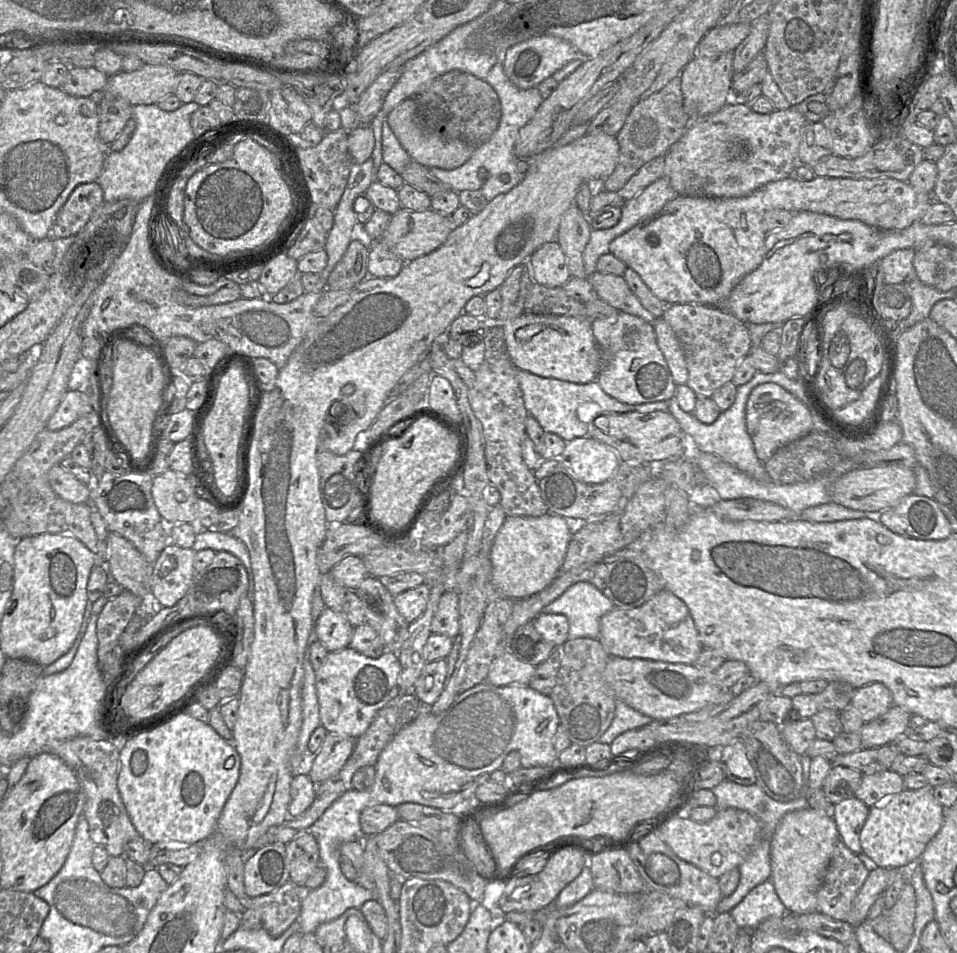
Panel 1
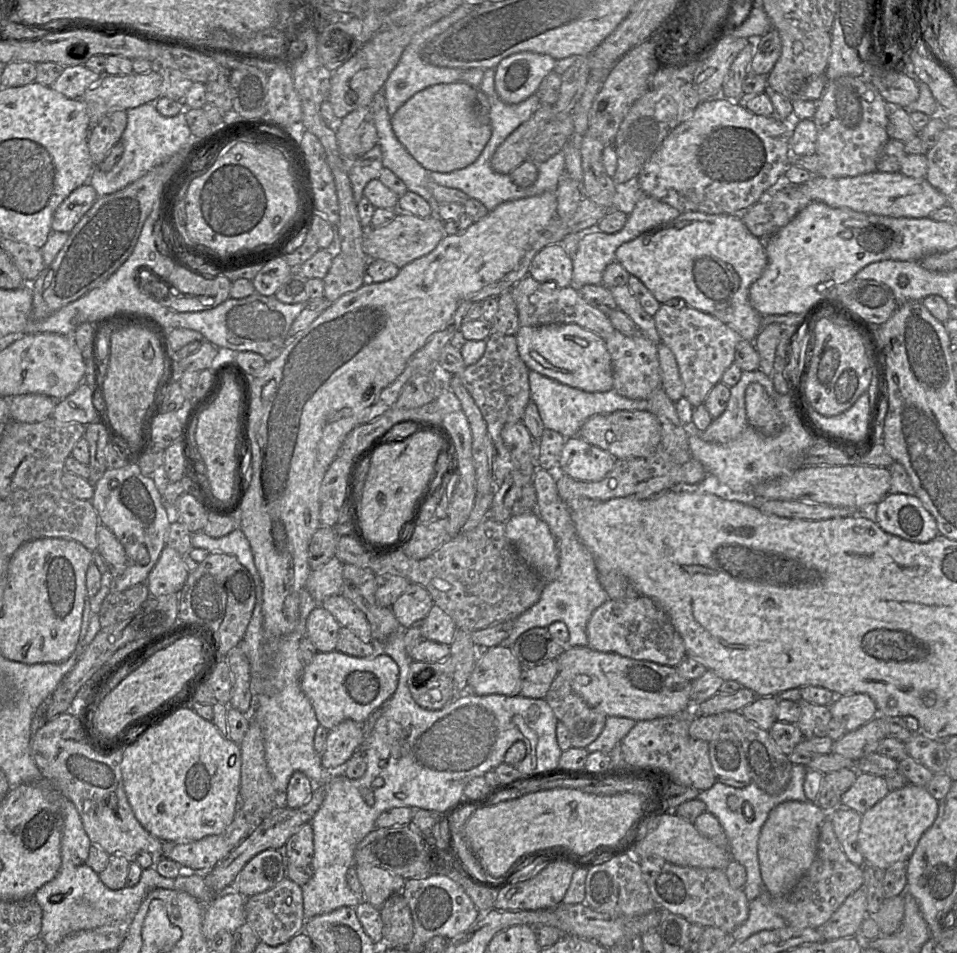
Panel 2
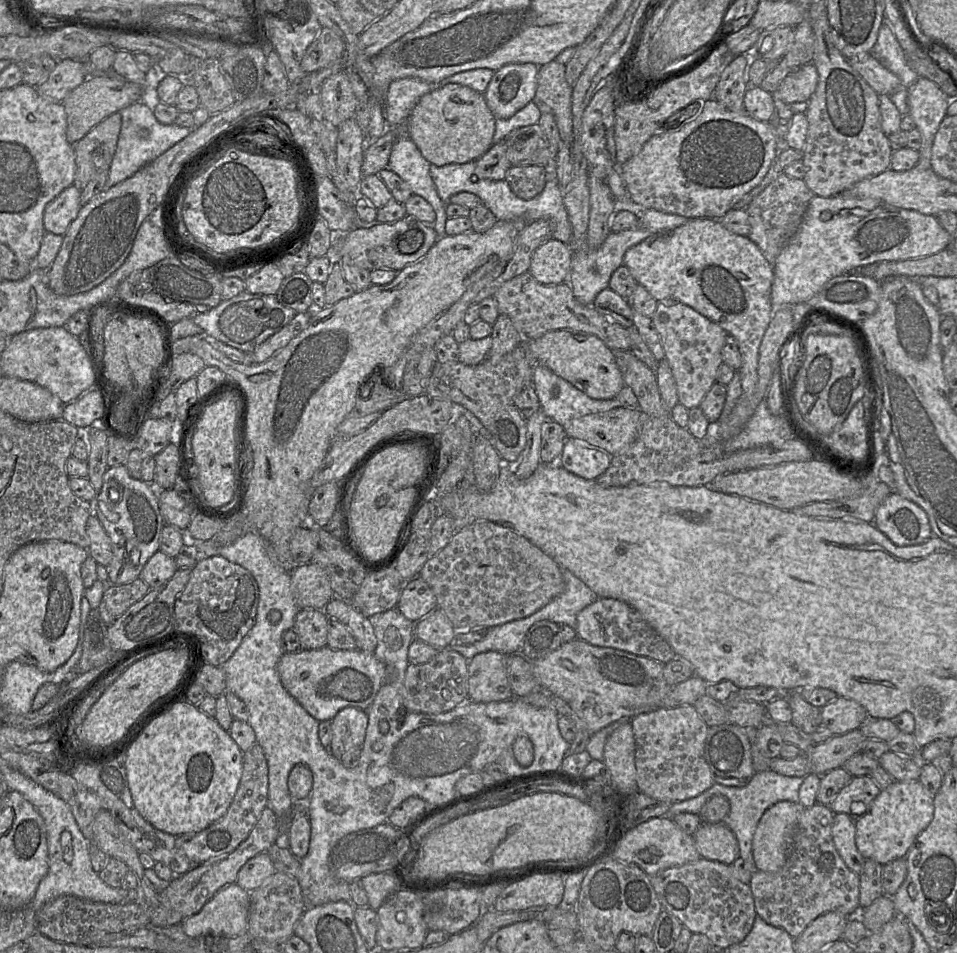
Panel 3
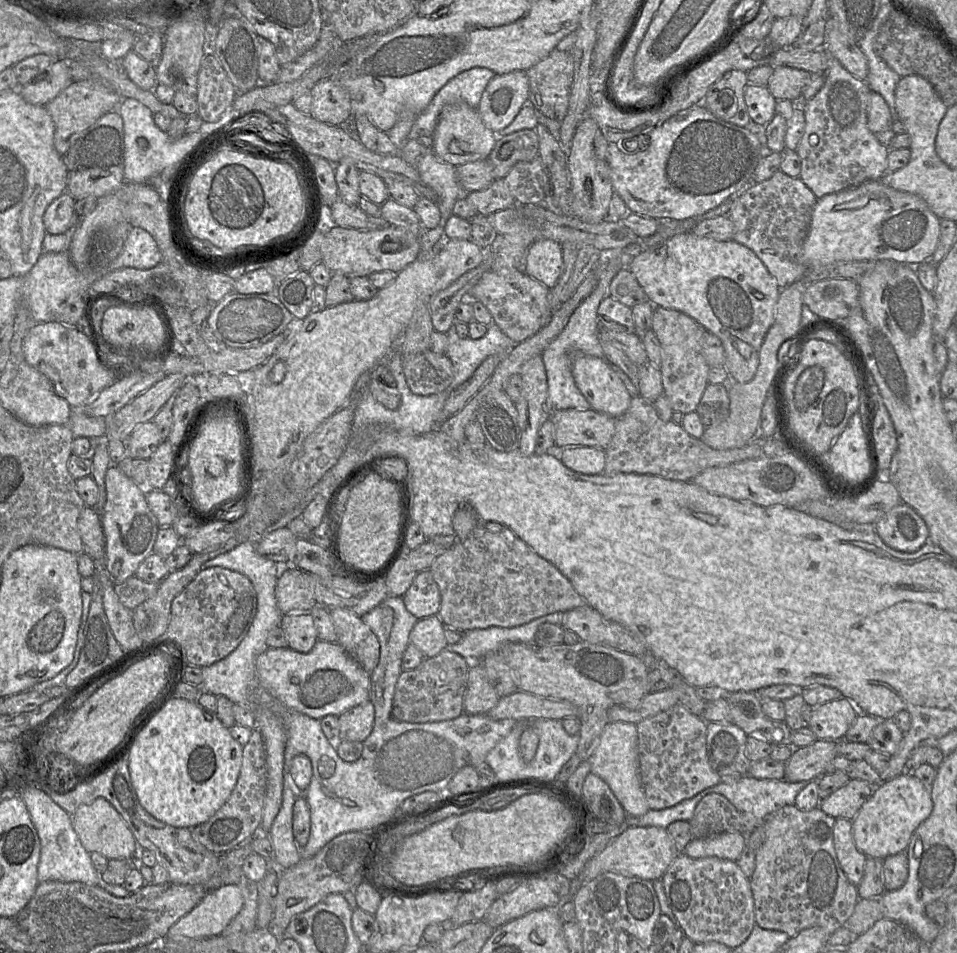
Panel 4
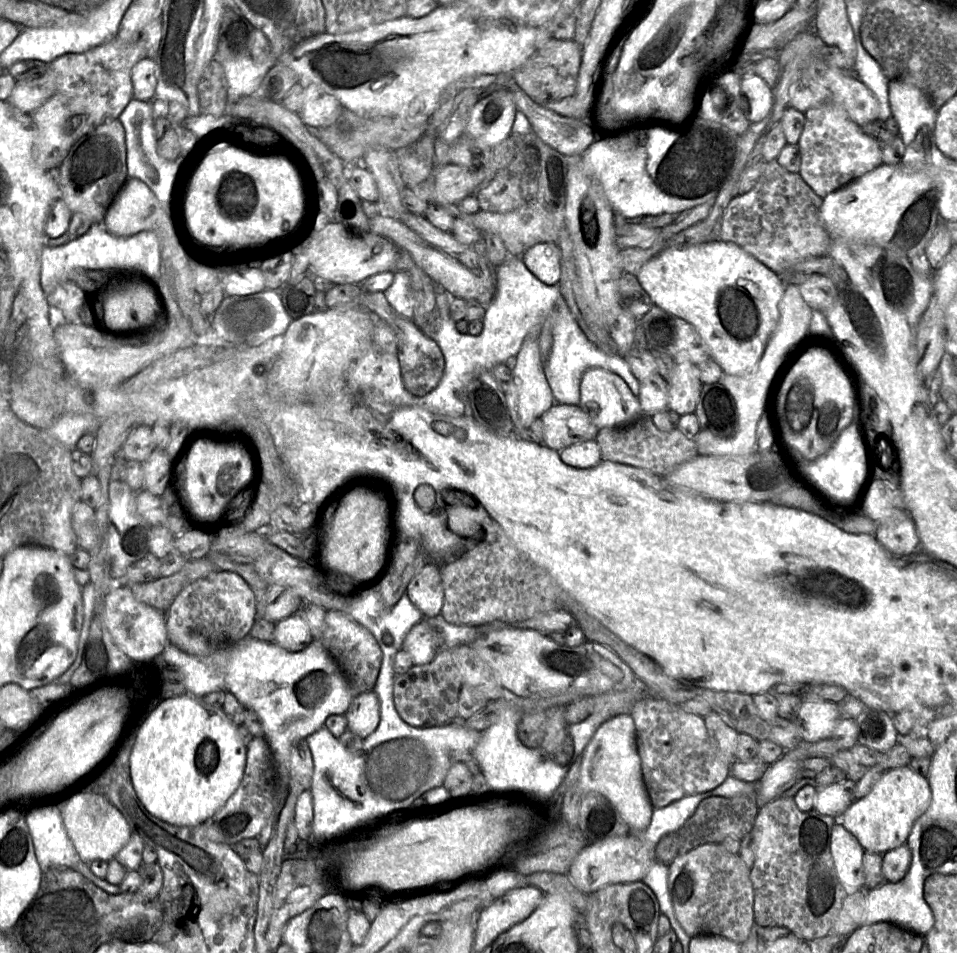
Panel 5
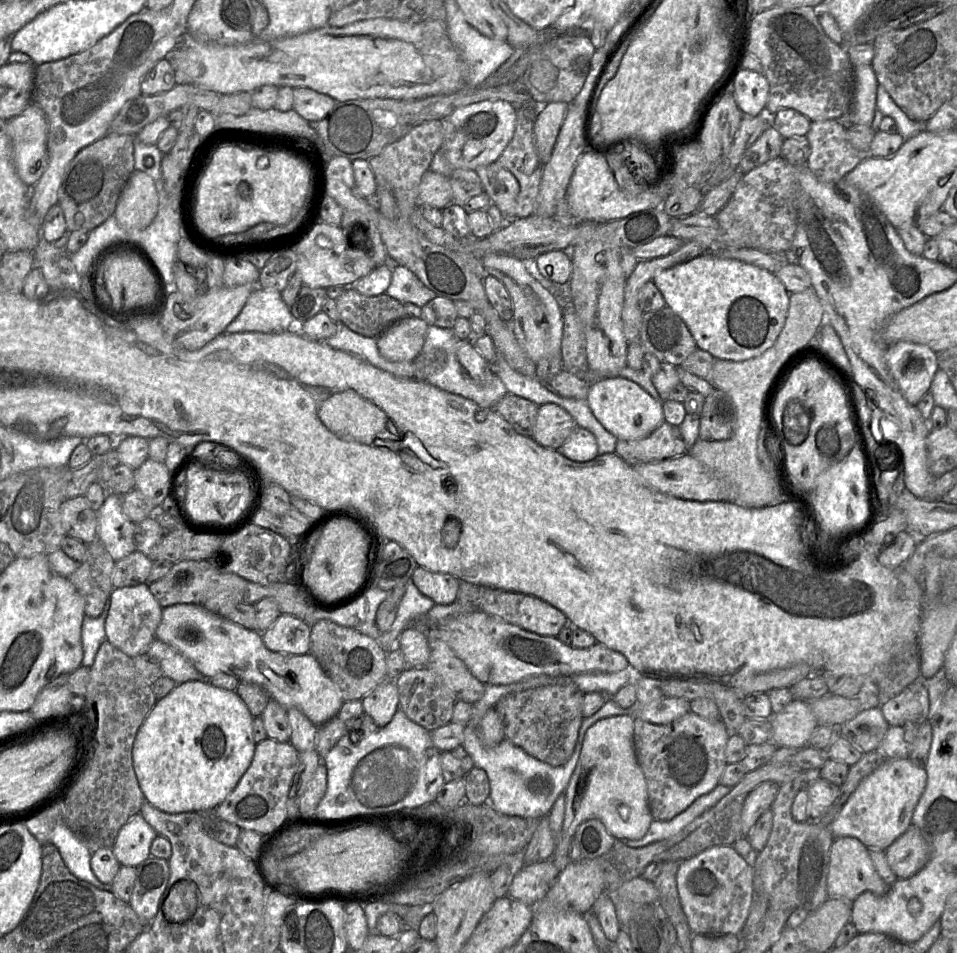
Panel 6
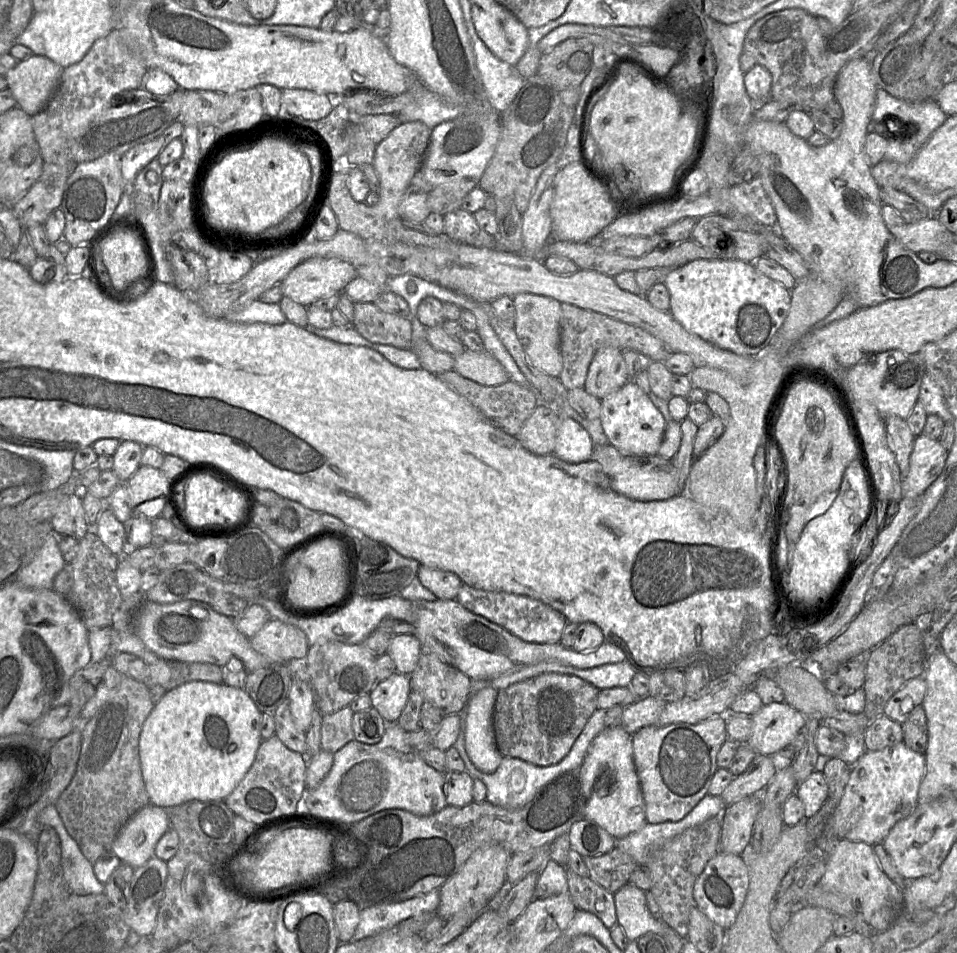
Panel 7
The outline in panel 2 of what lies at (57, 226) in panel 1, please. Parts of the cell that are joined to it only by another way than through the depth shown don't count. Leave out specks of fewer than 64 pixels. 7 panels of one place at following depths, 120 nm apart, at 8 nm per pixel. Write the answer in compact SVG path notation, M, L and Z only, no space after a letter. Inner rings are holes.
M87 182L71 192L53 214L51 228L69 233L98 198L95 189Z

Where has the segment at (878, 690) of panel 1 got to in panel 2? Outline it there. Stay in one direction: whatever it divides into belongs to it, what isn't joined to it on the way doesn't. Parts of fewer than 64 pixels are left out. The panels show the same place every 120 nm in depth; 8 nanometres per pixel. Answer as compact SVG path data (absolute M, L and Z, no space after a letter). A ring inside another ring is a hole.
M864 693L837 696L829 705L833 719L850 732L867 724L878 715L873 699Z

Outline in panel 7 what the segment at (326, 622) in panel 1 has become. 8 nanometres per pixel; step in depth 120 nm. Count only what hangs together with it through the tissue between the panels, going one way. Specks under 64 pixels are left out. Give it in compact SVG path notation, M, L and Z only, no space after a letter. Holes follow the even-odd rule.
M270 619L250 638L252 648L272 663L304 659L309 649L305 633L298 627Z

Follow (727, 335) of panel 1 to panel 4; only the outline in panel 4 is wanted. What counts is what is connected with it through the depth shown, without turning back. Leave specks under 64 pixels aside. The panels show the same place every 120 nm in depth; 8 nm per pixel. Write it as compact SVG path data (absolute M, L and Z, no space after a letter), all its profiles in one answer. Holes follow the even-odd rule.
M656 307L653 315L652 330L660 341L662 363L660 371L664 394L669 399L674 411L687 414L694 412L709 384L707 364L700 345L700 338L707 331L689 315L674 309Z

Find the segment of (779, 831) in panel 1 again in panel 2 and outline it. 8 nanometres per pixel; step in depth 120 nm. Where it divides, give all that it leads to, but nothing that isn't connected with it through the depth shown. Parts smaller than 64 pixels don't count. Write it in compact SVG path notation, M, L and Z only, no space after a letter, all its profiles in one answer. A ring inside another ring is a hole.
M786 801L773 808L758 840L758 860L764 890L772 897L790 893L815 859L820 826L828 813L816 802Z

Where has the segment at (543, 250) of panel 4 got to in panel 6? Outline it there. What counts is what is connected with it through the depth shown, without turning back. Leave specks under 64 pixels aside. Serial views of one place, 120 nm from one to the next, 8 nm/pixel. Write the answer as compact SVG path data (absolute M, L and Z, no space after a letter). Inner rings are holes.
M551 250L541 253L533 264L543 277L556 285L567 285L571 279L573 263L568 251Z

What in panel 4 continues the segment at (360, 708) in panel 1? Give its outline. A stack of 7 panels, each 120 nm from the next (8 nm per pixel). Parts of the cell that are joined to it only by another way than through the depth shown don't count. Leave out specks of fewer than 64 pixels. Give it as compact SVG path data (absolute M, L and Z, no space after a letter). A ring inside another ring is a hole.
M317 640L308 653L299 653L290 648L268 648L256 659L256 672L261 685L286 708L317 720L321 720L327 715L339 717L346 710L370 699L370 674L338 643Z

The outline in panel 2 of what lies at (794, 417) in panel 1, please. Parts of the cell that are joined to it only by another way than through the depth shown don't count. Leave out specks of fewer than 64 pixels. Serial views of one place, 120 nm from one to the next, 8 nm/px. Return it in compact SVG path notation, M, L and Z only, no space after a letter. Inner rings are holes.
M757 382L750 383L745 392L748 425L766 437L775 437L784 428L784 419L775 401Z

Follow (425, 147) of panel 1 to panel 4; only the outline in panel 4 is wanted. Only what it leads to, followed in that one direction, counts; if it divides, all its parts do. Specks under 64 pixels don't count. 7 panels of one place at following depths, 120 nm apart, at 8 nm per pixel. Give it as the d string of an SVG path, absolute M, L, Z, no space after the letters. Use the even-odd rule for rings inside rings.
M457 102L446 105L441 111L433 134L432 151L441 160L457 167L488 159L496 140L497 134L484 124L477 108Z

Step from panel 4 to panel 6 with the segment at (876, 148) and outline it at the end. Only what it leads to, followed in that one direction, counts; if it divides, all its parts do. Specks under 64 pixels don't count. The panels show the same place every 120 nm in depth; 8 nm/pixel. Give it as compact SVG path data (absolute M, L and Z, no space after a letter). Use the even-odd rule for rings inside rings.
M835 120L813 121L806 134L810 155L806 166L823 182L837 183L869 153L861 153L847 139L845 128Z

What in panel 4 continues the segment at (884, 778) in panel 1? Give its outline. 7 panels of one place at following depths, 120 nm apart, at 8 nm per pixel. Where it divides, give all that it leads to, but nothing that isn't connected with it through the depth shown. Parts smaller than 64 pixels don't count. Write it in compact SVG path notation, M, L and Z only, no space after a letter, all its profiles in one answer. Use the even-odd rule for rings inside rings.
M850 779L845 786L822 799L819 807L834 819L845 818L852 821L874 789L875 787L867 781Z

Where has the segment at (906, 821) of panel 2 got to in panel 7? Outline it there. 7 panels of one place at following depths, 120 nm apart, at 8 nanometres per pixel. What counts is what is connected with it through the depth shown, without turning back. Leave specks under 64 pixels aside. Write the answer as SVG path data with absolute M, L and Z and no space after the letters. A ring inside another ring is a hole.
M904 742L882 750L866 751L851 766L843 796L823 834L871 846L882 844L891 828L909 816L918 805L918 790L925 766L925 755L911 750Z

